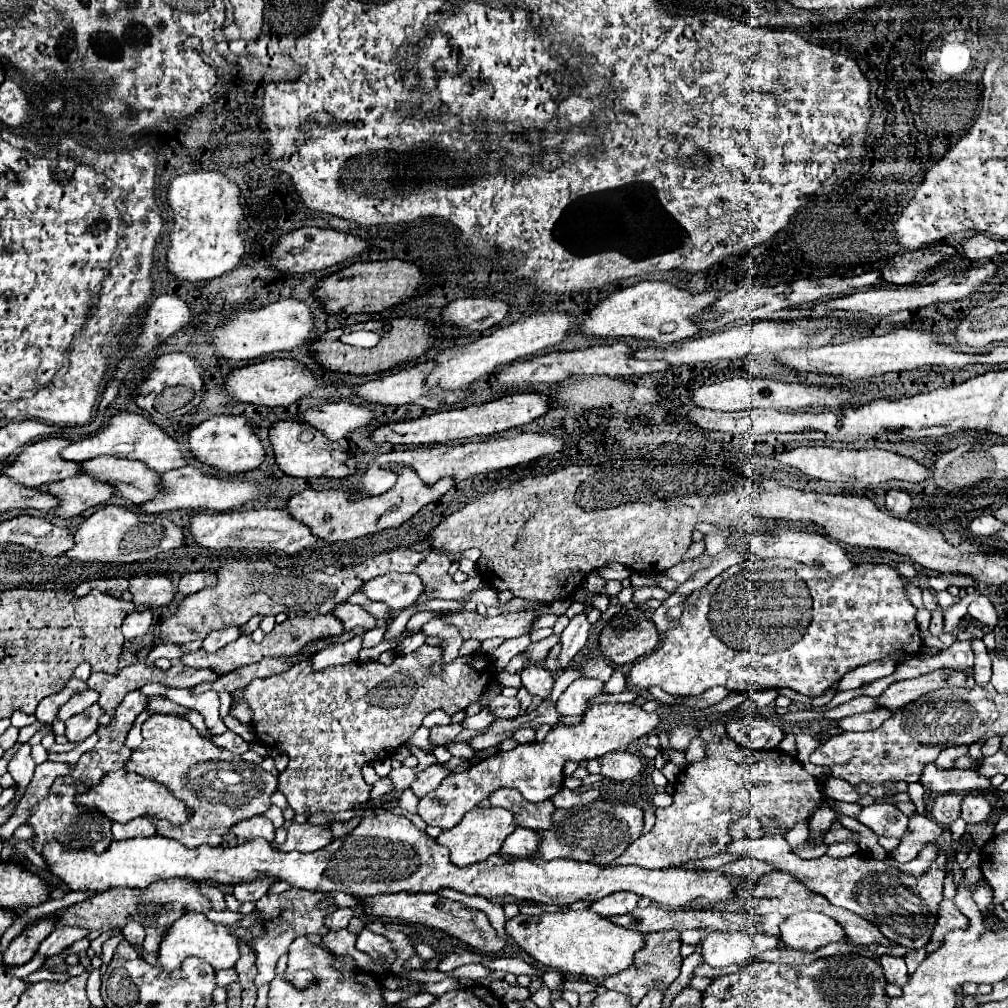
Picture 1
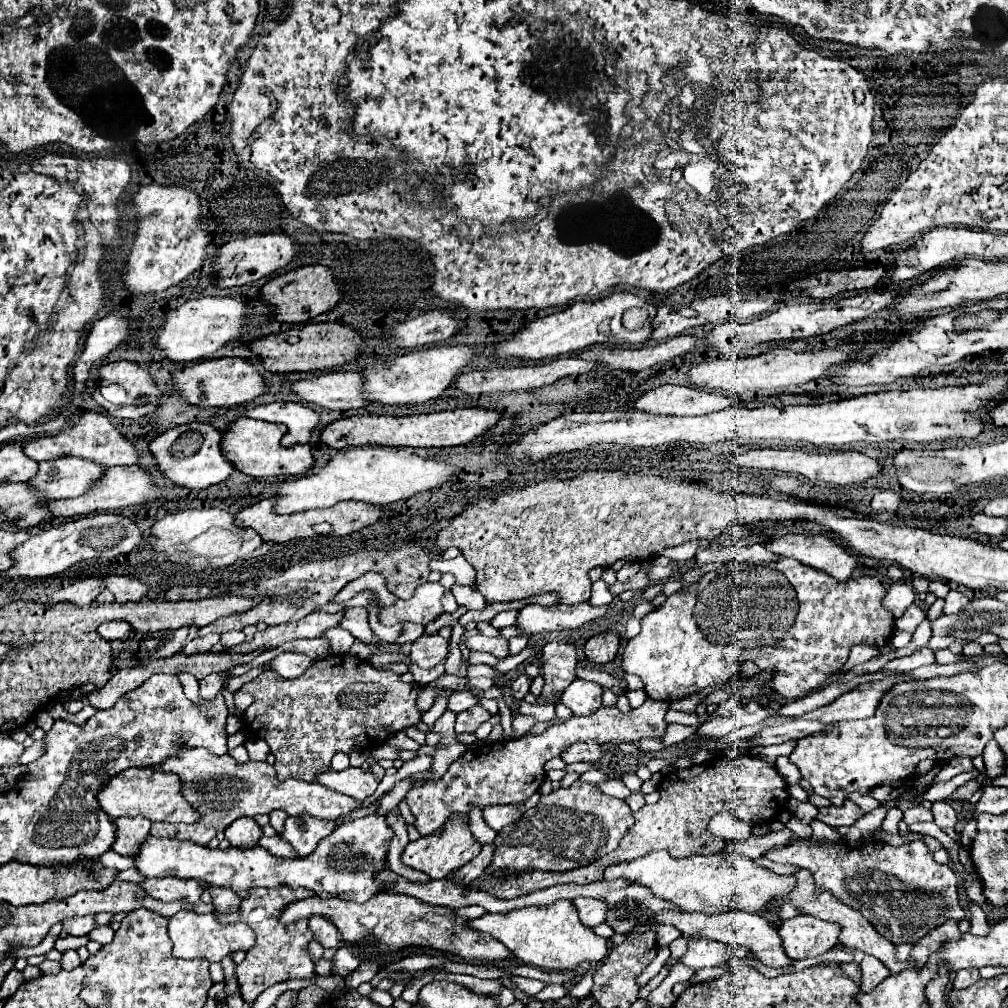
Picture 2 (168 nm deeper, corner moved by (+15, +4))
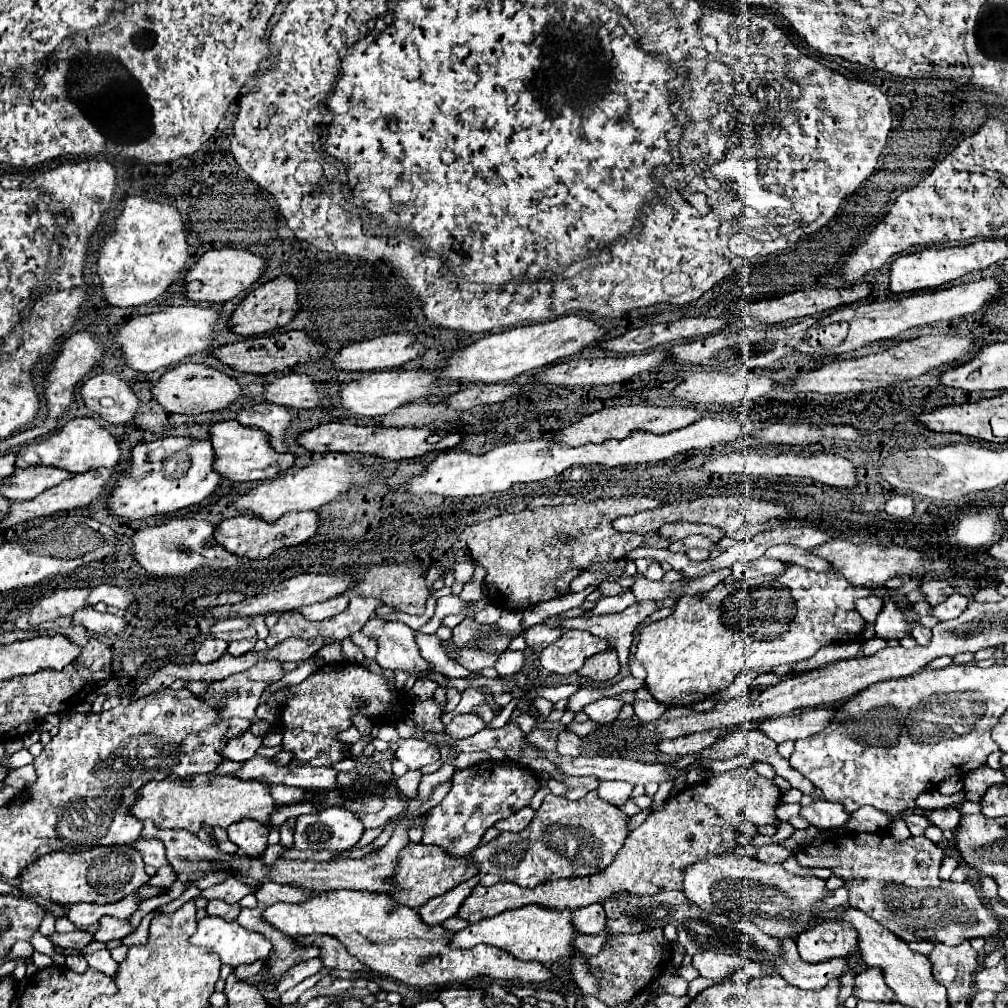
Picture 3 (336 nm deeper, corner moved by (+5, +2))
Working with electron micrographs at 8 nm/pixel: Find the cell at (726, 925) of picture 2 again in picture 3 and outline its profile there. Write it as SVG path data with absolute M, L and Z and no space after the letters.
M792 938L780 940L782 942L782 956L776 960L780 976L798 988L804 990L822 990L832 978L840 978L850 972L848 960L830 960L822 964L806 964L796 950Z

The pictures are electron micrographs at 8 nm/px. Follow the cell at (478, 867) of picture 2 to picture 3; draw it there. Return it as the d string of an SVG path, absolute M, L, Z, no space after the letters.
M478 876L470 878L468 882L464 884L458 884L456 888L452 888L450 892L442 894L442 896L436 896L432 900L428 900L420 910L418 910L418 916L422 918L424 924L430 924L430 926L436 926L436 924L442 924L444 920L448 920L450 916L454 916L454 912L458 912L462 900L472 892L472 888L478 884Z

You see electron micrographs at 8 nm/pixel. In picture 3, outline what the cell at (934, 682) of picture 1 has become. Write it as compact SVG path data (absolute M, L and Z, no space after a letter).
M814 708L814 710L802 710L800 714L788 714L788 716L778 716L770 720L762 720L756 724L756 728L766 734L774 742L784 742L784 740L798 740L798 738L808 738L816 732L822 732L832 718L834 708Z

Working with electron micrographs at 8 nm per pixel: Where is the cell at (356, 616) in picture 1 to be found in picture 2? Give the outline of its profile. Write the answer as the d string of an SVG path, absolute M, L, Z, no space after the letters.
M346 608L340 626L350 634L354 634L354 638L360 638L362 642L378 642L378 638L372 634L368 626L366 608Z

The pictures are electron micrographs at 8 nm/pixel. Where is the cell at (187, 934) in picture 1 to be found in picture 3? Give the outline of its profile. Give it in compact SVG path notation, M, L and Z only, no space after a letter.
M214 916L198 920L198 932L190 938L190 944L210 946L220 954L224 964L234 968L240 964L254 964L272 954L272 942L260 932L246 930L236 920L226 922Z

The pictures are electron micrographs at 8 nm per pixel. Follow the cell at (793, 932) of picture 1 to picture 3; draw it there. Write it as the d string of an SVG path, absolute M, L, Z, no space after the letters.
M826 920L796 938L804 962L818 964L832 958L846 958L858 946L858 932L842 920Z

